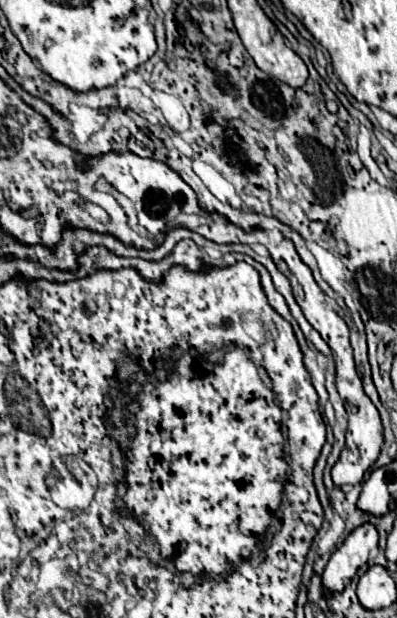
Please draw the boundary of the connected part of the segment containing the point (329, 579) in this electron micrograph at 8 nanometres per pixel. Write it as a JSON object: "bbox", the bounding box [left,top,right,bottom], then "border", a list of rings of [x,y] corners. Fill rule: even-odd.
{"bbox":[322,523,378,597],"border":[[[370,523],[356,527],[346,537],[342,547],[334,551],[322,573],[322,587],[326,597],[342,593],[346,581],[350,581],[356,575],[356,571],[368,563],[368,555],[376,547],[378,547],[378,531]]]}

